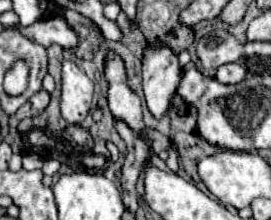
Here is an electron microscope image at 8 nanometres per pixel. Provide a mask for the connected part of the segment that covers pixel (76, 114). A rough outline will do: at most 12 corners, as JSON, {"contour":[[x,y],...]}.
{"contour":[[74,61],[62,63],[62,117],[82,123],[94,83]]}

